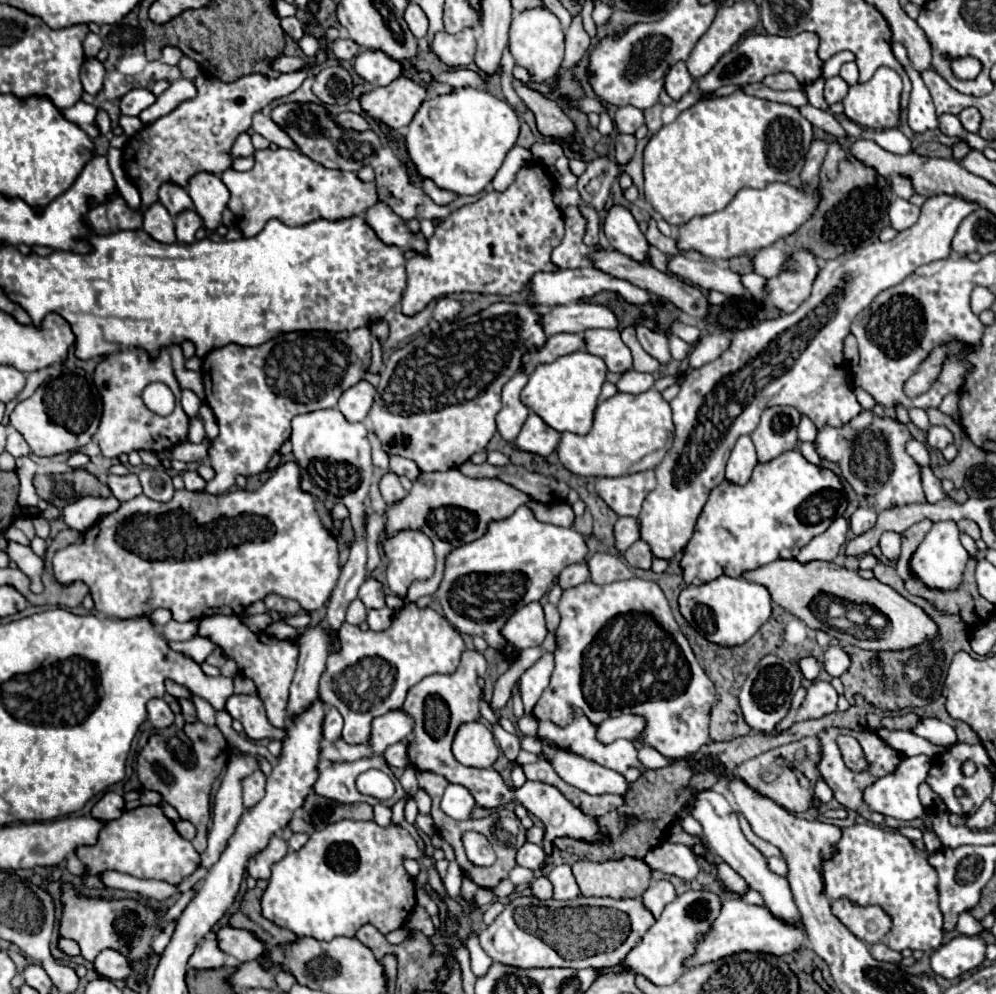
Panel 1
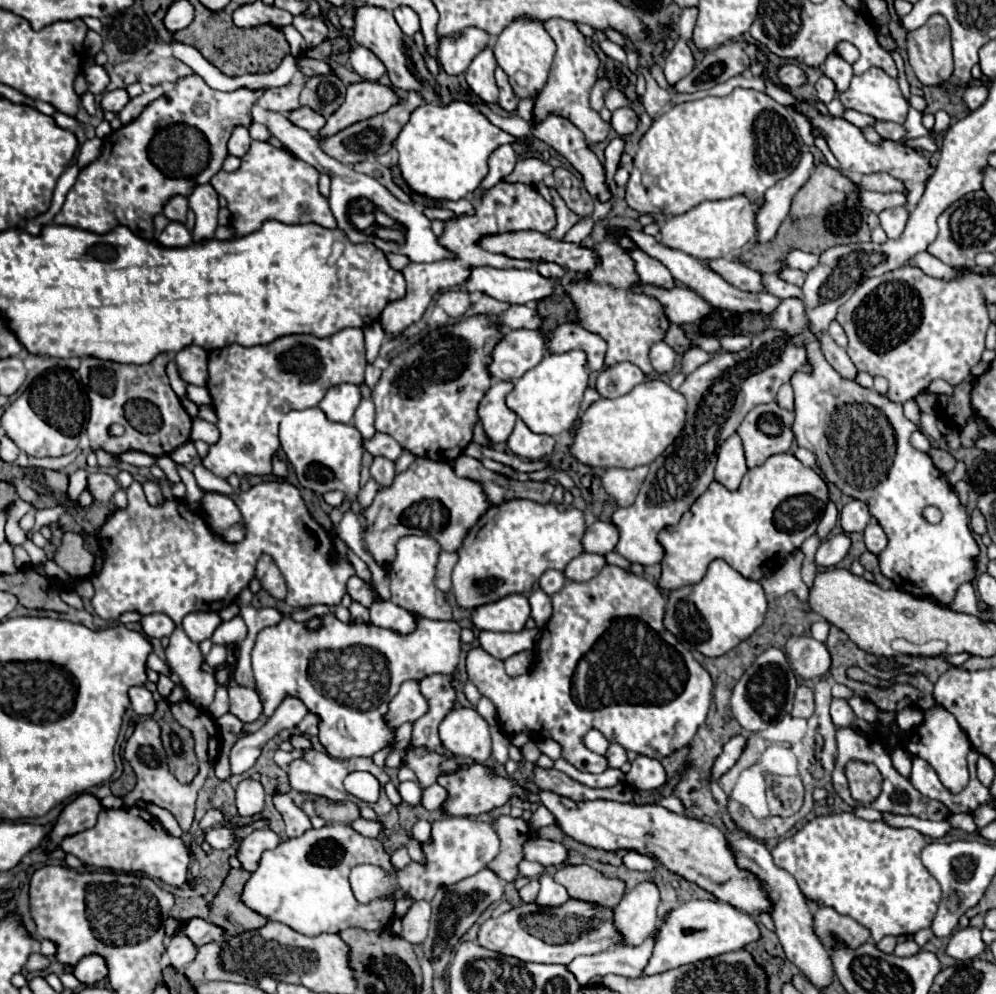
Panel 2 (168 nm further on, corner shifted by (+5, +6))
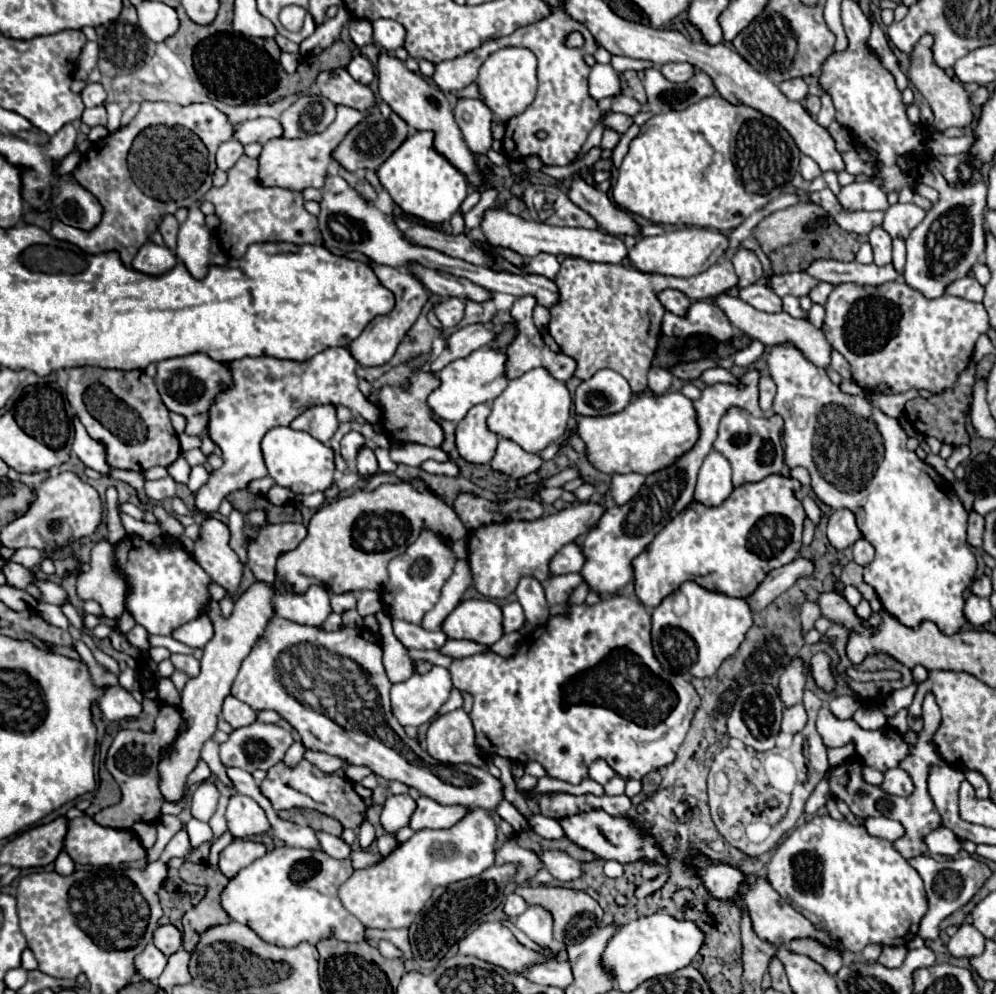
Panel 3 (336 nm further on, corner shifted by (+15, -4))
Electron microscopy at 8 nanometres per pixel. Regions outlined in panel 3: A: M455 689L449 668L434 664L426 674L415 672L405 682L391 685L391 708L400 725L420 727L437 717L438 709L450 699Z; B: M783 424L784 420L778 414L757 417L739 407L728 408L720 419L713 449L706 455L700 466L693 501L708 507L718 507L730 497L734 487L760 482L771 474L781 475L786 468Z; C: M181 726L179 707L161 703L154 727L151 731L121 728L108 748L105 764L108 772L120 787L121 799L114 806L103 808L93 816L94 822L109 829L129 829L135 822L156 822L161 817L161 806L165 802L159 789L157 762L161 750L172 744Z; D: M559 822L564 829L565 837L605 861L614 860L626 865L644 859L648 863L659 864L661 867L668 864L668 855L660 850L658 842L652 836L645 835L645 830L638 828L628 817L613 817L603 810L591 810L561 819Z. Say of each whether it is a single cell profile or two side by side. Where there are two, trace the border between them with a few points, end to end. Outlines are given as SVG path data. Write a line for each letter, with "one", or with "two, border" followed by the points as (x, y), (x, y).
A: one
B: two, border (712, 449), (728, 462), (730, 479), (735, 486)
C: one
D: one

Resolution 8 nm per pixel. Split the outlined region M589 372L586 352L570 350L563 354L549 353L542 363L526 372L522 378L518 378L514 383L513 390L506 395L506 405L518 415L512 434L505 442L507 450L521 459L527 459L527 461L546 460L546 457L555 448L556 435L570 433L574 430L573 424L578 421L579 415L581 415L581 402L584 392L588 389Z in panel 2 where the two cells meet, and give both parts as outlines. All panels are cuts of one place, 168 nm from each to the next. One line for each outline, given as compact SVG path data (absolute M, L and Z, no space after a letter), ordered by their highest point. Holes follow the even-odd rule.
M582 350L549 353L542 363L516 380L513 390L506 395L506 405L516 412L532 432L553 437L570 433L581 415L581 402L588 389L589 372L587 354Z
M518 417L507 442L507 450L527 461L546 460L555 448L555 437L532 432Z

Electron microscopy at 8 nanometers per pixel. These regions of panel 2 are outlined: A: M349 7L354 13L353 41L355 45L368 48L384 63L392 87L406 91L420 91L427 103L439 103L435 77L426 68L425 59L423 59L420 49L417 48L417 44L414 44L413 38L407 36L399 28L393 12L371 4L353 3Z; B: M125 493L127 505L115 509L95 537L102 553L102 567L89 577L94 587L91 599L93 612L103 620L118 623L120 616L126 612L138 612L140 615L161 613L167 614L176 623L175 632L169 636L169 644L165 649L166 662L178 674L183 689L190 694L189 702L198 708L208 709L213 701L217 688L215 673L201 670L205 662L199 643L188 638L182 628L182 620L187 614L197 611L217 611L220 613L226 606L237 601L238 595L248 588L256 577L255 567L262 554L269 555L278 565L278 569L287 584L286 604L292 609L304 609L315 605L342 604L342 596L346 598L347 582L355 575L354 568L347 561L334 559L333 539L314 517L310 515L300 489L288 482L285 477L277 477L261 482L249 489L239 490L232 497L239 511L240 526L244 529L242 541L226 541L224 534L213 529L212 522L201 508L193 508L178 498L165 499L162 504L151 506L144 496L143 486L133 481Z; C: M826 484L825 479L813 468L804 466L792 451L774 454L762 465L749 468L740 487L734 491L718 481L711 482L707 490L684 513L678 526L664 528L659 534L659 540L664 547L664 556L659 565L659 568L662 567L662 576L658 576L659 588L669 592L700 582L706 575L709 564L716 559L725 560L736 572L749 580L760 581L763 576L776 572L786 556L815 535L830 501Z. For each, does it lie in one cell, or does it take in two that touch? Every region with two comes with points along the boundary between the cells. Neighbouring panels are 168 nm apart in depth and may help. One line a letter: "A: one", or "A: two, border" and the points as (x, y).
A: one
B: one
C: one

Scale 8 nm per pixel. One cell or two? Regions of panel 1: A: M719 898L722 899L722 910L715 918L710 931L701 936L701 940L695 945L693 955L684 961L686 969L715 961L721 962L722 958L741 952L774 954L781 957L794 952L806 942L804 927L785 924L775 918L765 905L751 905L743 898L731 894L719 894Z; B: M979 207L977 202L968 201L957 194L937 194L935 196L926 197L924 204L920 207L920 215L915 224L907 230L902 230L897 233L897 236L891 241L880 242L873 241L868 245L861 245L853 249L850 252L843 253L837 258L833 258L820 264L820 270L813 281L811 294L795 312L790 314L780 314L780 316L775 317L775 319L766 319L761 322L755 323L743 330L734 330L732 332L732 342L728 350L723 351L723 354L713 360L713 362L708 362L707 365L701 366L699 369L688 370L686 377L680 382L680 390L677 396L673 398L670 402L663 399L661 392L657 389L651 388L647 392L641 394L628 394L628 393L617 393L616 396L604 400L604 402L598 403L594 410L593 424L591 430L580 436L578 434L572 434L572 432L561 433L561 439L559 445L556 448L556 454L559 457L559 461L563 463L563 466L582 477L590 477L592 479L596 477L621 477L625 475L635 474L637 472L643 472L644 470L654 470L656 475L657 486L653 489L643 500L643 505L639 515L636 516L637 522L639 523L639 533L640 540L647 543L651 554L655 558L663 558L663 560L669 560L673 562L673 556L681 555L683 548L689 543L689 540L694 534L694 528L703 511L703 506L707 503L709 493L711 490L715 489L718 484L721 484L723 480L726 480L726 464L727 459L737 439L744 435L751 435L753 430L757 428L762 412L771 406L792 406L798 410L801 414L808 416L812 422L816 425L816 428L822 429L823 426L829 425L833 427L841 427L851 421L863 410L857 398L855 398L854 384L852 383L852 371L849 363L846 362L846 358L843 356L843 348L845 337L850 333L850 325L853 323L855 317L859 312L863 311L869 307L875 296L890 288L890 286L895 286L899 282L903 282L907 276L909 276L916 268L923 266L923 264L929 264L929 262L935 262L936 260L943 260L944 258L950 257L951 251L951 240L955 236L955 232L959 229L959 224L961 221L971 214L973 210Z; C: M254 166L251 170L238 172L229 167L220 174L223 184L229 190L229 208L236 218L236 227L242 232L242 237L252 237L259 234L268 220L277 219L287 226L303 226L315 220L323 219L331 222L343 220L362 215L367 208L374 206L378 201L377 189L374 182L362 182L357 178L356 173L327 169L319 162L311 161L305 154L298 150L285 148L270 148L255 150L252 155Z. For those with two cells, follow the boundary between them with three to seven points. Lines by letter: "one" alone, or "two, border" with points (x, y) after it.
A: one
B: two, border (670, 403), (671, 418), (674, 426), (673, 438), (670, 447), (654, 469)
C: one

